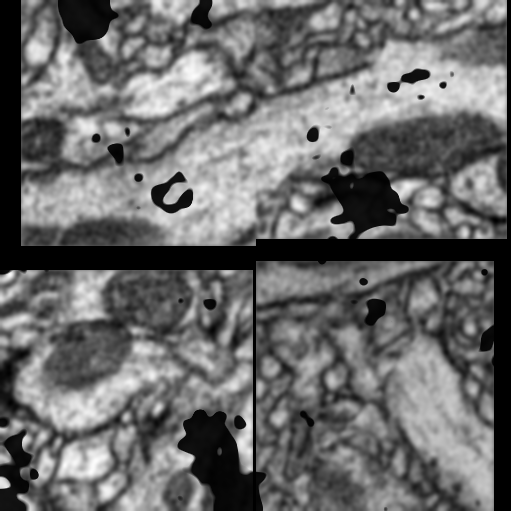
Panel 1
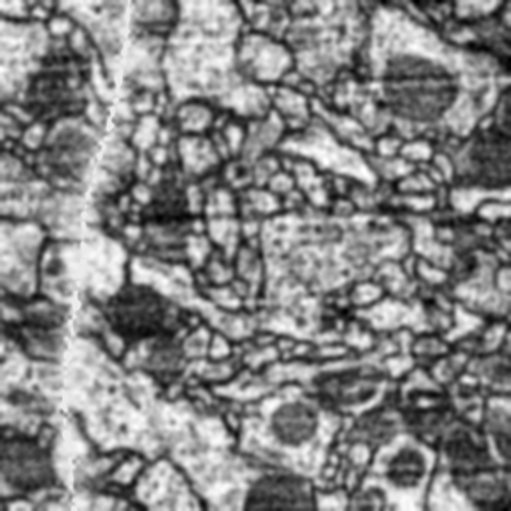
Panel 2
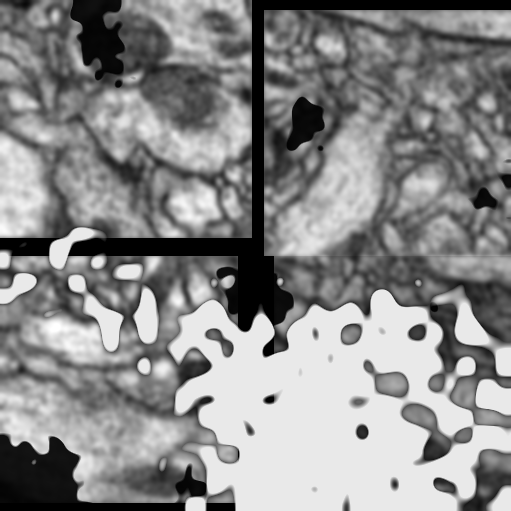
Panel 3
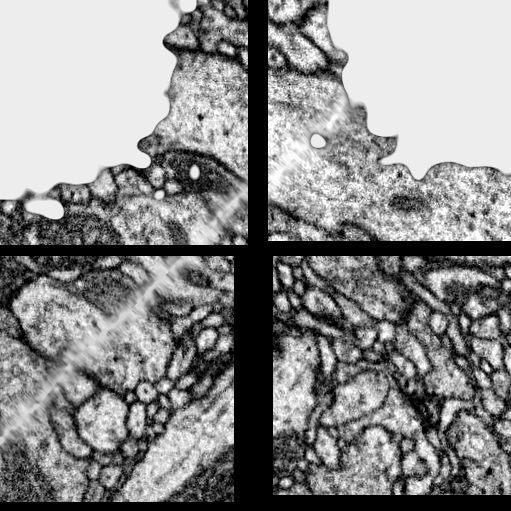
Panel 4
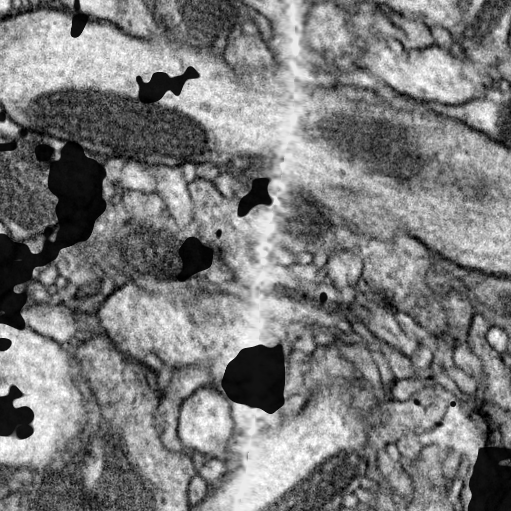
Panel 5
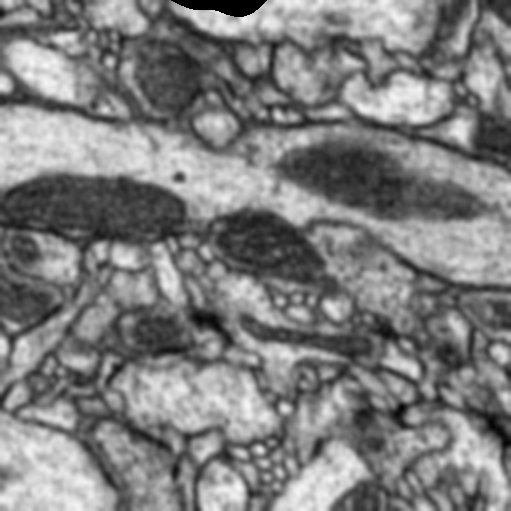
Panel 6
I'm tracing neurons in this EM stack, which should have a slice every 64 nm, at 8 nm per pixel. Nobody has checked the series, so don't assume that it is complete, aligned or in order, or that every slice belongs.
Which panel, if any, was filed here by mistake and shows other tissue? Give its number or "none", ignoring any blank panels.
2

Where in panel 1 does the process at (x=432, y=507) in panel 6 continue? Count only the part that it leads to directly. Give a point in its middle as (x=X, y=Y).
(x=401, y=454)

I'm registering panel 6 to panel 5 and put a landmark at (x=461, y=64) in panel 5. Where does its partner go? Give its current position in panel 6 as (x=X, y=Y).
(x=425, y=84)

